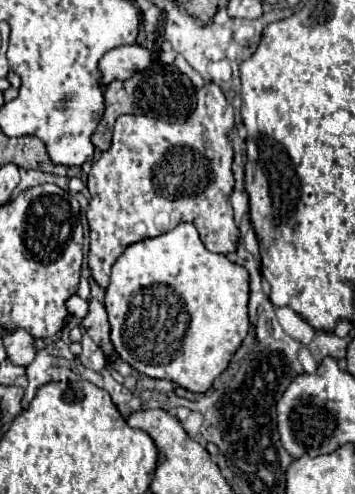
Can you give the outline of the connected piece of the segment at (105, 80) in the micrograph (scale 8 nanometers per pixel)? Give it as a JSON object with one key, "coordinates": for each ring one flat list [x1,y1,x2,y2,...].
{"coordinates":[[122,45,108,51,98,67,100,67,100,85,106,87,116,79,130,79,136,71,142,71,150,65,148,49,140,45]]}

